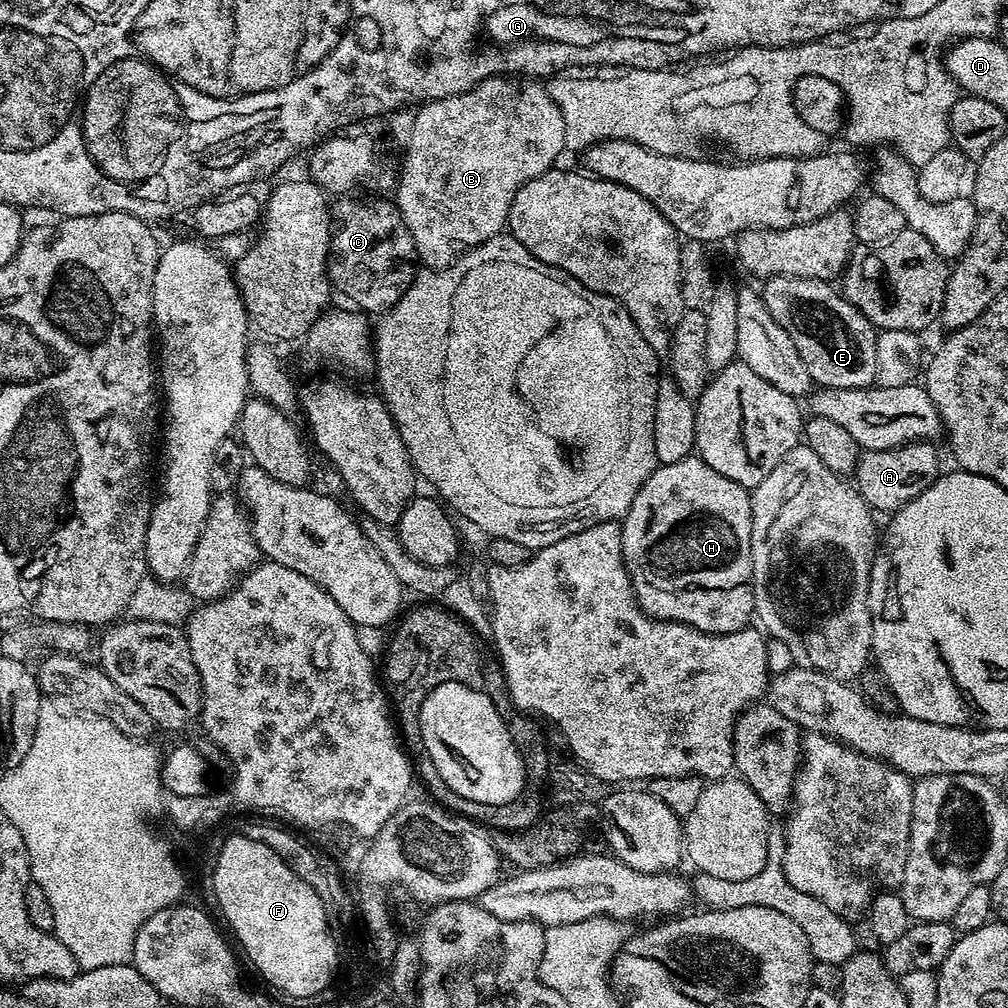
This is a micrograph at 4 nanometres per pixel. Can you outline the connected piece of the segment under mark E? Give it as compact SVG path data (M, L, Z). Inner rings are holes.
M769 276L763 281L762 295L764 297L764 305L766 310L770 310L770 314L774 318L774 322L778 322L778 326L782 326L790 334L790 338L794 342L794 346L798 350L798 354L802 358L802 362L806 362L806 370L811 374L813 381L822 388L871 388L877 383L876 371L878 370L878 346L876 345L877 327L864 317L863 311L859 307L855 308L850 301L844 296L839 296L832 289L833 285L826 280L811 280L810 278L798 278L797 276Z

